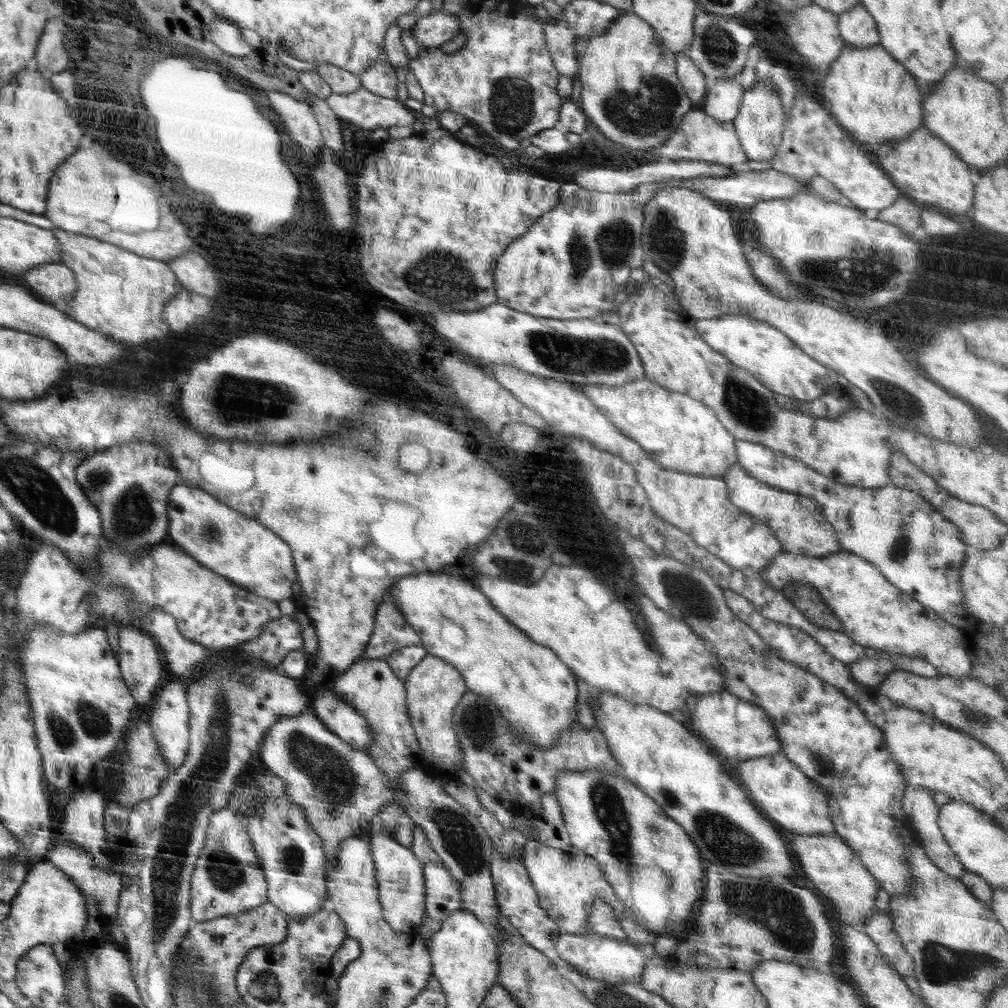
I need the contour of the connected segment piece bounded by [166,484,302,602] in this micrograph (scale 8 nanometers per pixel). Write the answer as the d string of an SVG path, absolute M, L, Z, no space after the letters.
M185 484L171 491L166 510L170 538L175 546L192 556L201 566L276 602L300 597L302 588L295 572L292 550L270 528L219 502L204 490Z

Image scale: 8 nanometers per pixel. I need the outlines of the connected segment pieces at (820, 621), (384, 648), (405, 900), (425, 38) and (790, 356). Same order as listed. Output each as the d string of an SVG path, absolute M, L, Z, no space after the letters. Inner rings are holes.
M790 581L782 590L785 598L796 609L800 609L802 614L814 624L836 632L846 632L842 627L842 623L840 623L840 619L834 615L832 609L822 599L816 587L808 583Z
M388 599L379 606L374 622L374 632L360 659L384 659L407 646L420 646L422 639L406 622L402 611Z
M382 829L370 838L370 852L374 861L377 891L383 920L395 932L417 930L426 919L426 891L423 865L411 849L390 838Z
M445 10L425 15L415 22L412 29L417 44L426 46L428 49L440 47L446 40L454 38L461 31L455 14Z
M724 315L710 319L696 319L694 324L700 338L716 352L720 352L736 366L746 369L758 382L774 393L798 401L811 401L839 388L842 376L816 362L804 353L792 339L766 321L753 320L750 315Z

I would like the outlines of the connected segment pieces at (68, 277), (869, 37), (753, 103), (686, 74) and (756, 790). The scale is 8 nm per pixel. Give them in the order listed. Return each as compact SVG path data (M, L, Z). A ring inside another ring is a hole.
M62 262L34 266L26 272L25 280L39 298L62 309L77 285L74 272Z
M862 3L838 16L838 28L845 46L870 48L879 44L880 35L874 18L864 9Z
M757 79L753 88L743 92L738 114L732 122L748 159L771 160L780 146L786 122L786 112L783 110L780 94L774 91L769 83Z
M686 52L675 54L675 67L677 78L686 92L686 96L693 103L704 100L708 90L704 73L688 58Z
M782 752L772 756L742 760L738 766L742 787L748 791L758 810L768 816L780 830L802 835L832 835L834 823L828 811L828 799L822 785L814 784L800 767L796 767Z

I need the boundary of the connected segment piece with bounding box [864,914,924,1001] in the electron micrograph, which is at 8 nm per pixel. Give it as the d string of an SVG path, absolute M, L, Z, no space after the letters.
M878 914L869 918L865 925L864 933L876 944L889 966L903 977L910 991L924 1001L913 972L912 959L904 949L898 934L892 930L892 918L888 918L886 914Z

